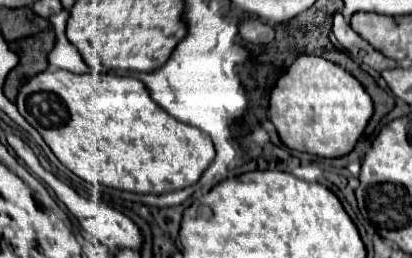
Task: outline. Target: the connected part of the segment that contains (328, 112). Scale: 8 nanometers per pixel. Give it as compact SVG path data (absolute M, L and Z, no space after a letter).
M298 56L276 80L268 106L268 118L288 148L324 158L348 154L362 136L372 112L372 100L362 84L320 56Z

